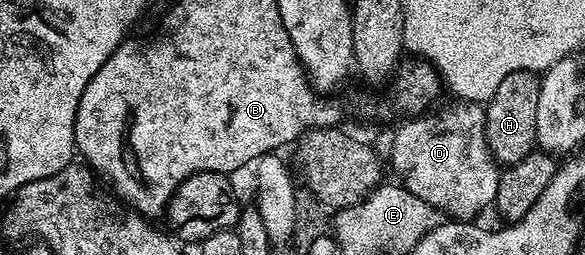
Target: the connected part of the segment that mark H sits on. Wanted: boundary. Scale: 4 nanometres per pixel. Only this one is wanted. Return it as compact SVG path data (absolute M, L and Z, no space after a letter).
M534 71L511 72L511 76L503 76L499 88L495 88L495 96L484 103L485 139L493 153L493 161L502 167L513 166L528 154L534 153L537 146L535 108L539 108L540 87L540 77Z

